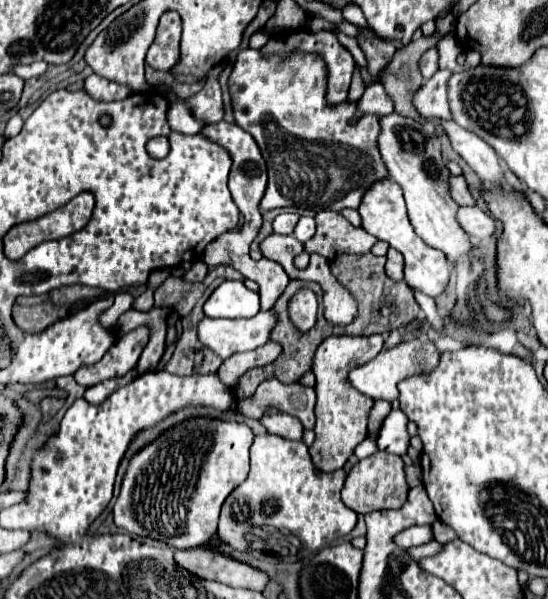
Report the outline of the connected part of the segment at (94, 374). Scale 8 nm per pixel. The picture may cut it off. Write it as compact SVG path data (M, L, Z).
M142 326L126 336L118 338L116 344L104 354L104 358L96 364L82 366L78 374L74 374L76 382L82 386L92 386L102 380L114 378L114 376L124 376L128 370L132 370L138 364L138 358L150 338L150 328Z

